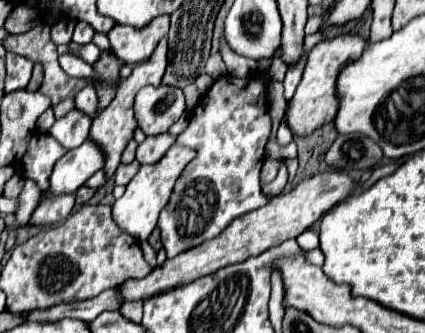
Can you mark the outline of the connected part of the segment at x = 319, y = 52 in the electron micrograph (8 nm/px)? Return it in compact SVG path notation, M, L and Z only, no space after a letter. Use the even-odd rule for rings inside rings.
M342 34L336 36L332 40L324 40L320 44L316 44L310 54L308 54L308 62L302 74L302 80L292 96L292 100L288 100L286 106L286 124L290 128L290 132L294 136L310 136L314 130L318 130L320 126L328 124L334 116L336 116L336 108L338 108L338 98L336 98L336 76L338 72L350 62L356 60L362 50L366 46L366 40L360 38L358 34Z

